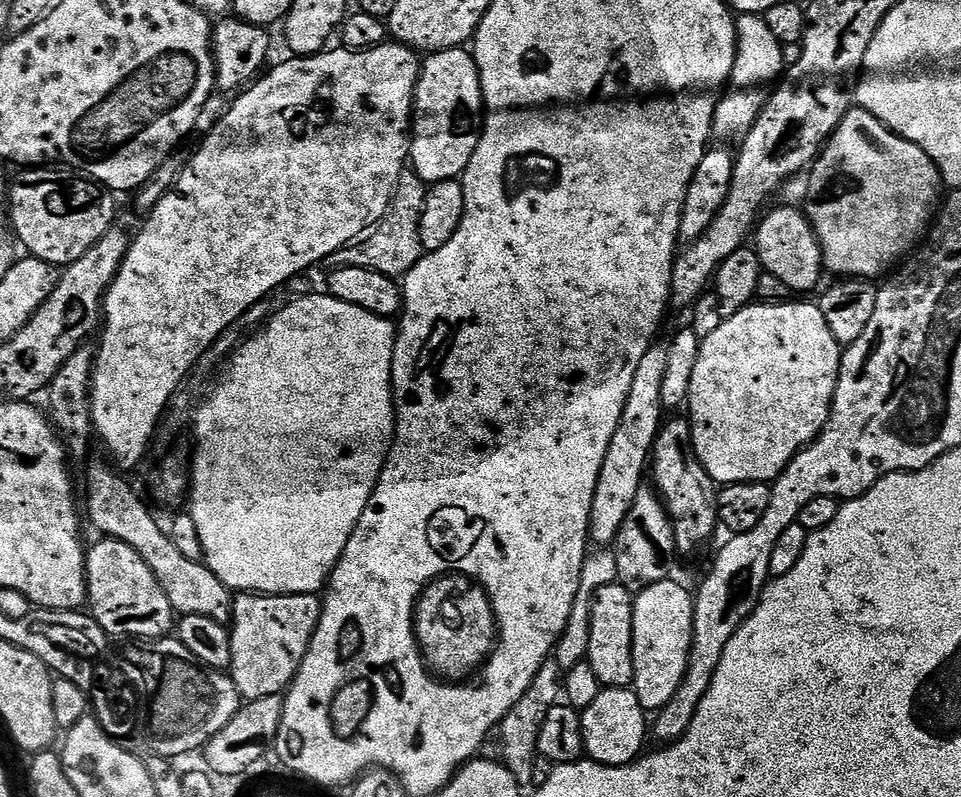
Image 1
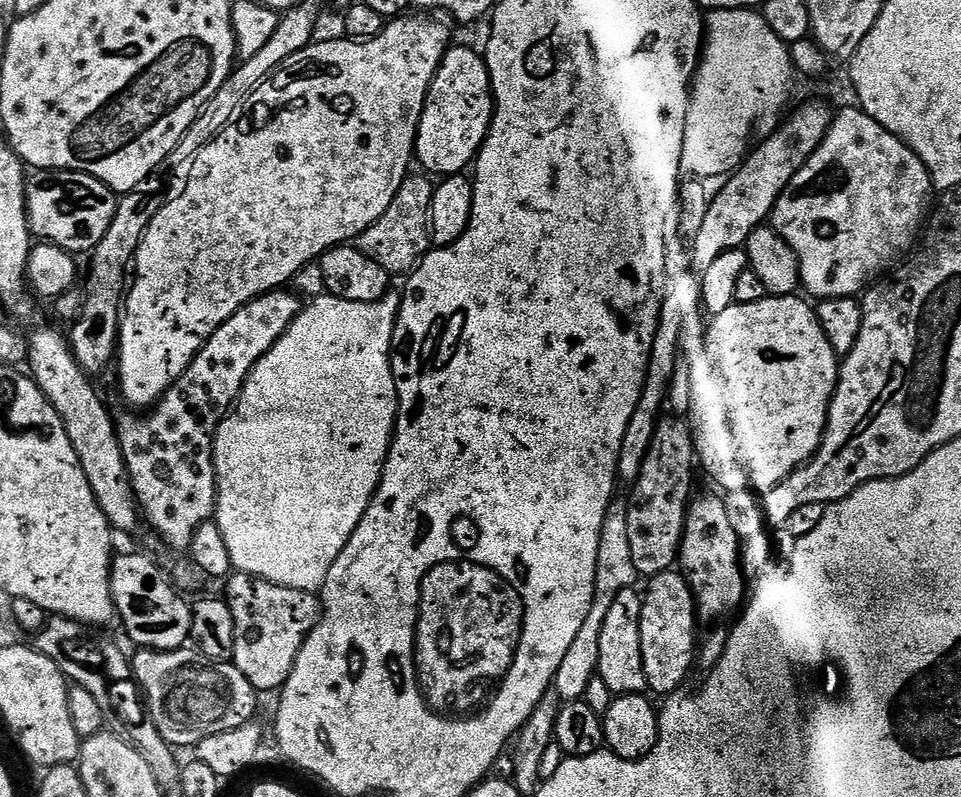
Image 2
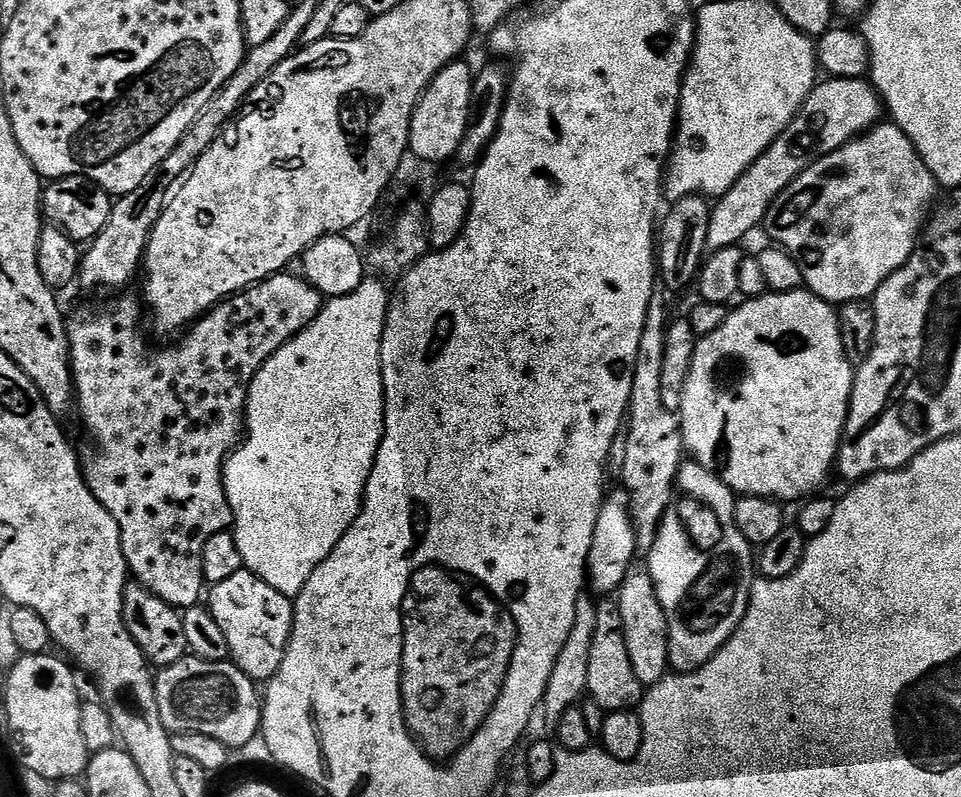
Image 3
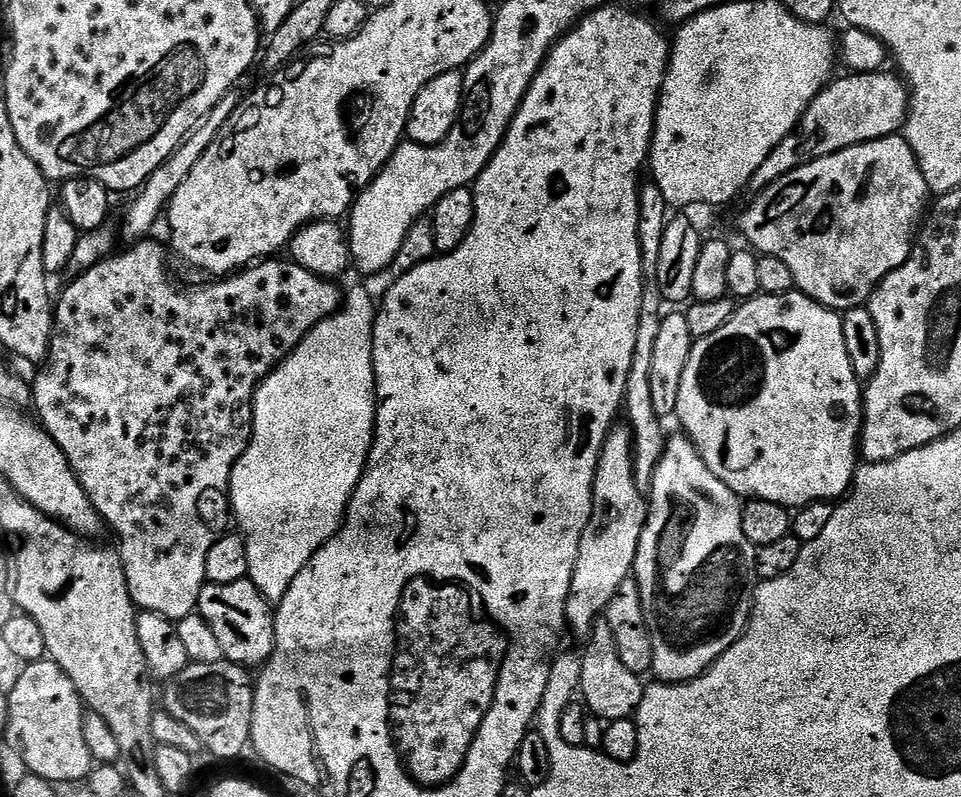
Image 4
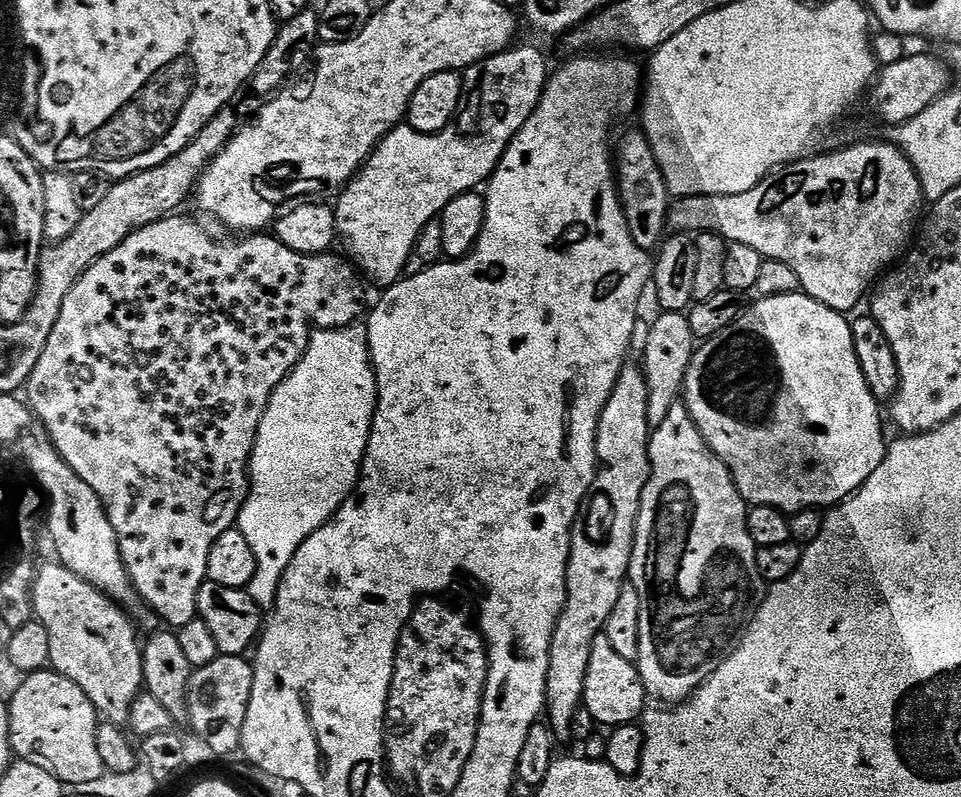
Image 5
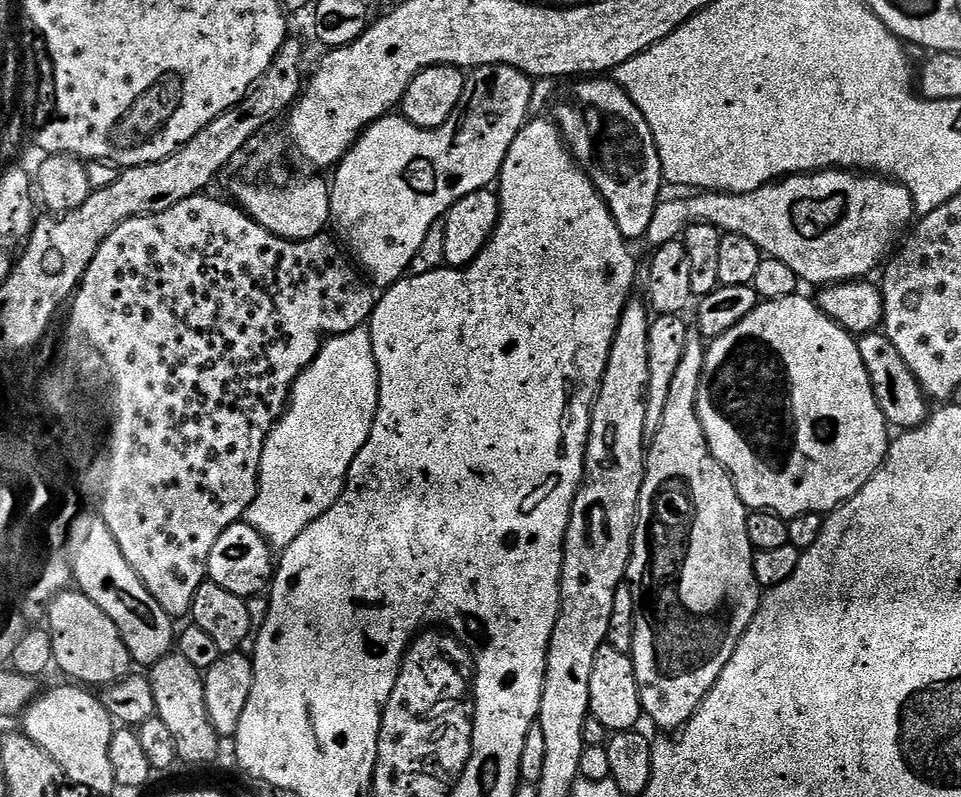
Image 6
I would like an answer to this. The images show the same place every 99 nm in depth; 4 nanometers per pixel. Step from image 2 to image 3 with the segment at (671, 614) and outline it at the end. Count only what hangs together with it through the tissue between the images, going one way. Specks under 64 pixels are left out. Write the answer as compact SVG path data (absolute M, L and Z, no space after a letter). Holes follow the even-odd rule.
M629 571L628 577L620 585L618 603L622 614L622 626L626 634L626 650L630 650L630 666L634 666L634 674L640 684L651 686L658 683L670 668L668 662L668 623L666 622L666 614L658 602L654 582L648 577L647 571L636 571Z

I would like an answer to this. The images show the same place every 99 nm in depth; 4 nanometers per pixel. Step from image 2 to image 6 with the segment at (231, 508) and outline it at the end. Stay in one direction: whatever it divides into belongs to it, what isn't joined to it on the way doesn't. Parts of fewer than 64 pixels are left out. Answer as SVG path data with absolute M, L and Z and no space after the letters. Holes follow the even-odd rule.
M367 327L325 340L312 365L297 378L284 415L264 443L260 485L246 513L246 523L263 534L273 549L288 548L310 522L334 506L354 458L370 438L379 393L378 366Z

